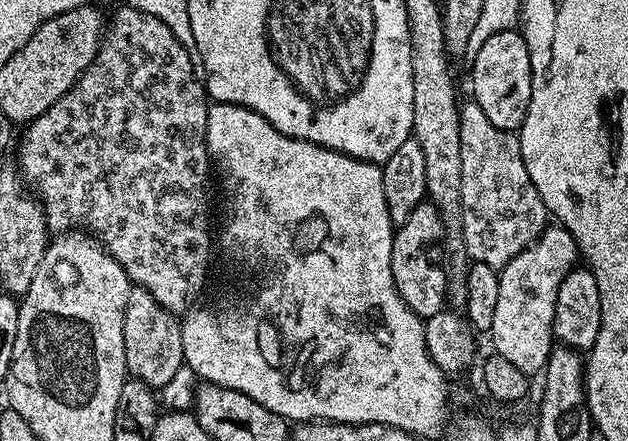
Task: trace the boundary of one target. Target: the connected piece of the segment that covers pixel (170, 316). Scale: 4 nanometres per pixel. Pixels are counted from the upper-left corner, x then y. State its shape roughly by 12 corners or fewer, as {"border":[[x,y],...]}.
{"border":[[145,287],[128,292],[128,375],[159,389],[185,366],[182,323]]}

